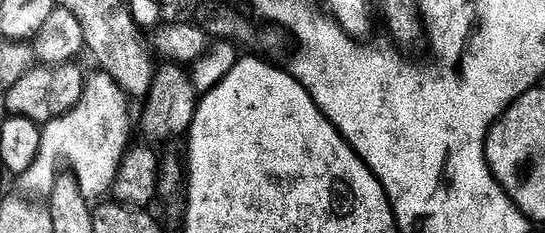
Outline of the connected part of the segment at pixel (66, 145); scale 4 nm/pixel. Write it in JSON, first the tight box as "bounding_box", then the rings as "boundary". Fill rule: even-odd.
{"bounding_box":[45,73,131,194],"boundary":[[[96,73],[86,81],[86,85],[91,87],[91,92],[87,92],[89,96],[81,96],[72,112],[51,121],[45,126],[45,132],[55,140],[61,151],[71,157],[75,165],[97,168],[97,190],[105,194],[117,180],[121,163],[131,144],[131,116],[125,90],[118,87],[108,74]],[[85,112],[87,116],[84,117]]]}

